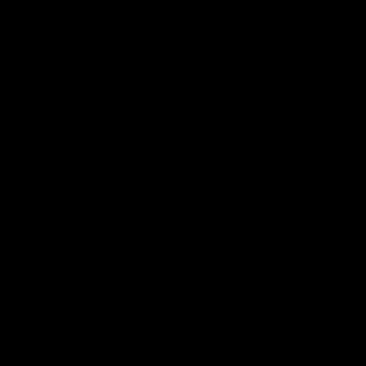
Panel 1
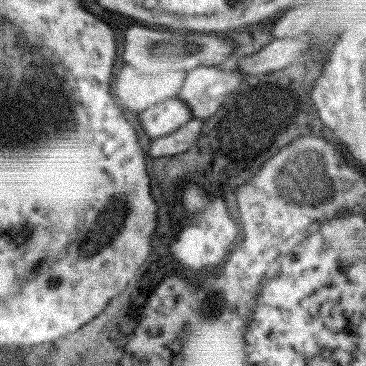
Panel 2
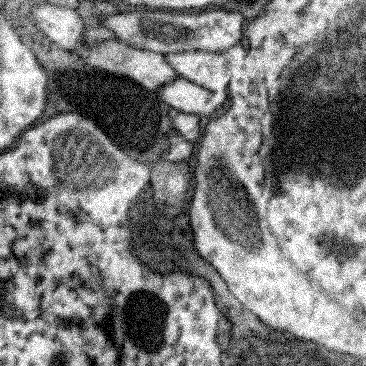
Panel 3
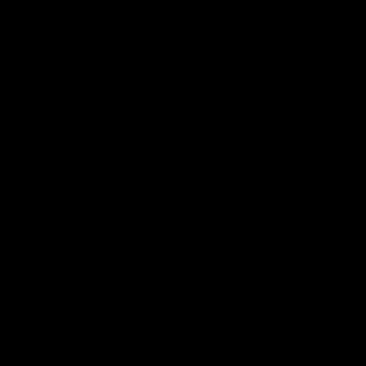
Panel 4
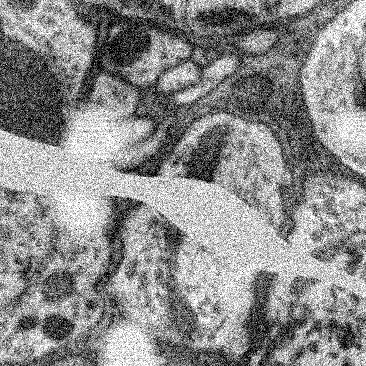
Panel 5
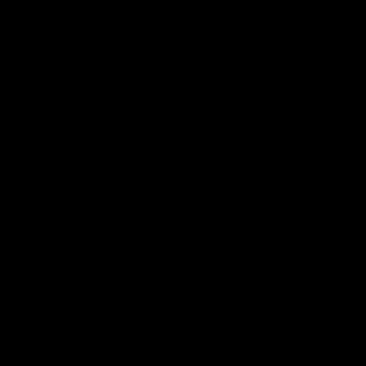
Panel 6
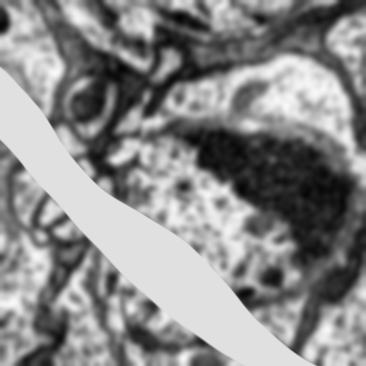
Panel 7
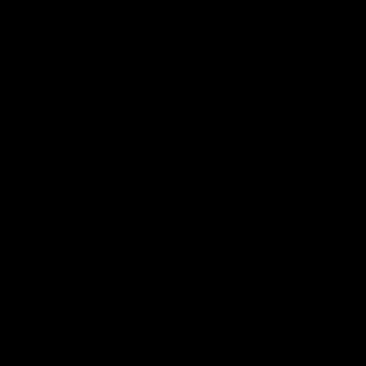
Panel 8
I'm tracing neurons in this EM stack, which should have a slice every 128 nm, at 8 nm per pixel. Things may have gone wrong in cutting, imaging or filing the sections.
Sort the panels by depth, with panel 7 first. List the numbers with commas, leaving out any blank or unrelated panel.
7, 5, 2, 3

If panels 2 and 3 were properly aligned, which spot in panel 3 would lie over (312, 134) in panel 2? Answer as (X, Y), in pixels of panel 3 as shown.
(64, 122)

